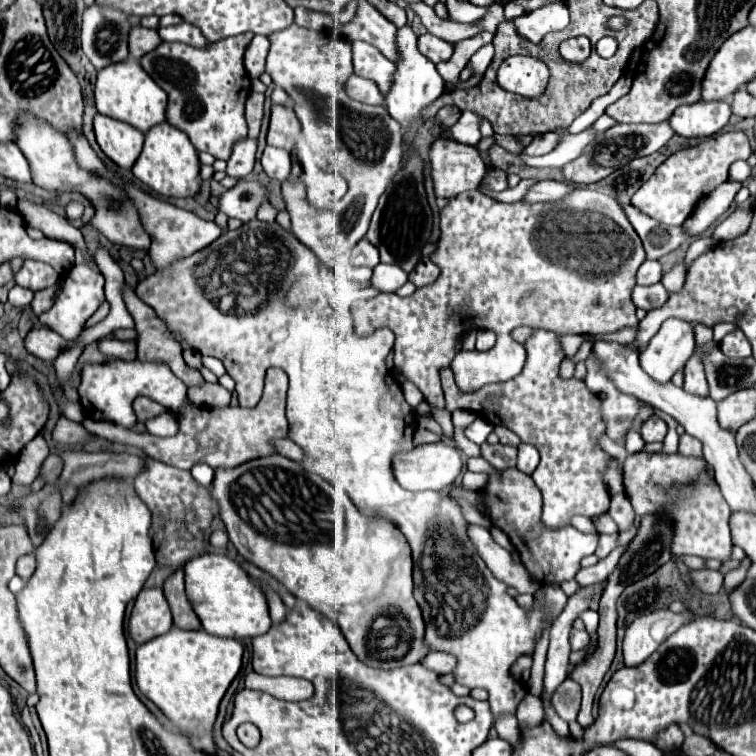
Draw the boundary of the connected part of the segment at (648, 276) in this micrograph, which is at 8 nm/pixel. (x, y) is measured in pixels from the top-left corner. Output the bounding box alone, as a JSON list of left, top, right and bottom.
[638,260,662,286]

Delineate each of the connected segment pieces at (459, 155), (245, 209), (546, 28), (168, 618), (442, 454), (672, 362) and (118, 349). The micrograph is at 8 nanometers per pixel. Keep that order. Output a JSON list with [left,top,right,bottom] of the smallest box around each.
[[430,138,486,198],[218,180,266,222],[514,2,568,42],[128,588,172,644],[394,440,464,492],[640,318,694,384],[96,338,136,360]]

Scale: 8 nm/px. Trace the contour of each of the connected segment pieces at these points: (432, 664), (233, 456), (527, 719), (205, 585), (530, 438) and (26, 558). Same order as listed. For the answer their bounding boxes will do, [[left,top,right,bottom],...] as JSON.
[[422,652,454,674],[82,368,288,470],[518,694,544,730],[186,554,272,638],[440,328,610,526],[16,554,36,580]]

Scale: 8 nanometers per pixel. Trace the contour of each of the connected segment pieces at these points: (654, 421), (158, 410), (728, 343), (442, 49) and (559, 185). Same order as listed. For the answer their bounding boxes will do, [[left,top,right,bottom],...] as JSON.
[[640,416,668,442],[134,398,164,422],[722,328,750,358],[418,34,454,64],[524,180,576,202]]

